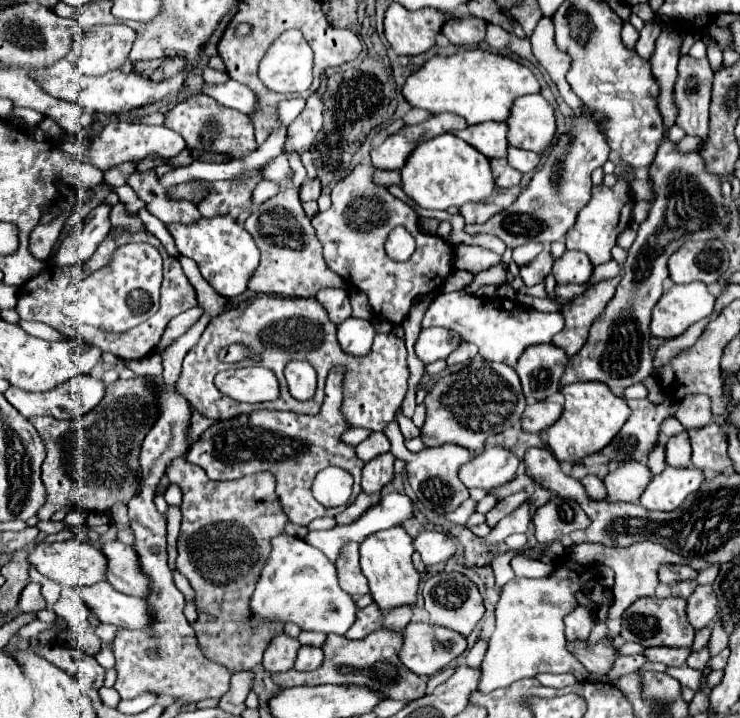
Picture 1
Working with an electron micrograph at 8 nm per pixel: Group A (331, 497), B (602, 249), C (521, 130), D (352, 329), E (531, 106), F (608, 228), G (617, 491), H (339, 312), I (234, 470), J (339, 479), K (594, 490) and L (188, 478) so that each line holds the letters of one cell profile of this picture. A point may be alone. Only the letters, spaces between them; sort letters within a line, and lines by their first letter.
A J
B F
C E
D
G
H
I
K
L

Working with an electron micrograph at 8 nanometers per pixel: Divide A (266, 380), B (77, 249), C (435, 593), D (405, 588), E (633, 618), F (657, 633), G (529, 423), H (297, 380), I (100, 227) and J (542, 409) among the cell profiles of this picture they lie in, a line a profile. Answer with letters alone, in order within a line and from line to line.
A
B I
C
D
E F
G J
H

